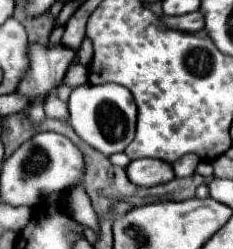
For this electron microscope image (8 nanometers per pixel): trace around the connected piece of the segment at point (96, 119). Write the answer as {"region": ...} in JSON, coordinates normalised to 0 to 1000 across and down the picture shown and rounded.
{"region":[[[498,333],[343,341],[309,365],[292,398],[292,438],[300,438],[300,494],[318,526],[343,542],[343,558],[446,622],[489,622],[532,606],[575,558],[584,414],[567,398],[567,373],[524,341],[498,341]]]}

